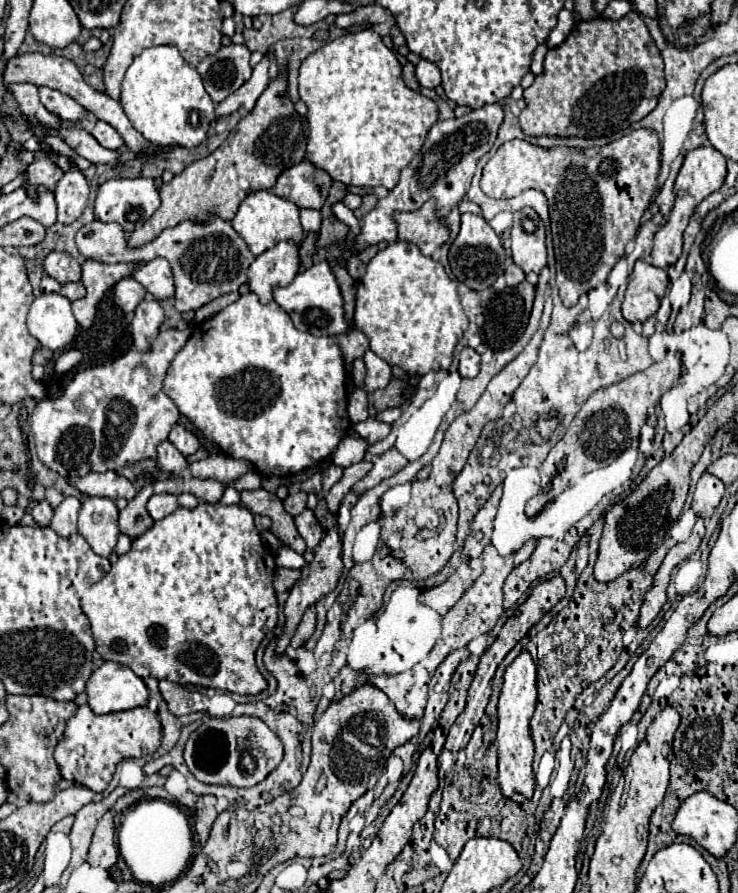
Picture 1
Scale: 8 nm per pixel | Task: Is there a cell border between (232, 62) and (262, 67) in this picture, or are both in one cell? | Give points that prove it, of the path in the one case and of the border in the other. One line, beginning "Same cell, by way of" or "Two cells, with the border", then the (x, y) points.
Two cells, with the border (216, 104), (224, 101), (231, 93), (237, 91), (245, 81), (248, 81), (252, 75), (252, 69)

